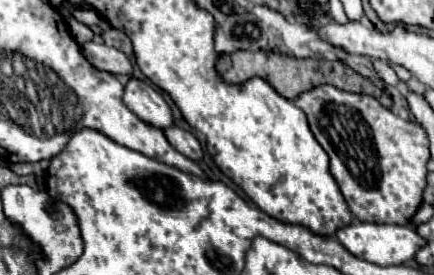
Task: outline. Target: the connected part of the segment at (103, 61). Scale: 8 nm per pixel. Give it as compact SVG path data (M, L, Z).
M90 40L90 42L82 44L82 52L84 52L86 60L98 70L104 70L110 74L132 74L130 58L118 48L110 48L106 44L96 44Z

